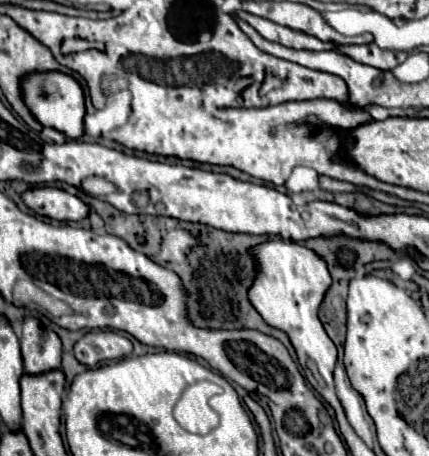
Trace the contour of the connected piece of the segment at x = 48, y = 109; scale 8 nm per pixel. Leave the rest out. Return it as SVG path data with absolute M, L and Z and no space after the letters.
M31 71L21 77L21 97L29 113L43 125L65 133L69 139L79 139L85 133L85 95L79 81L59 71Z

